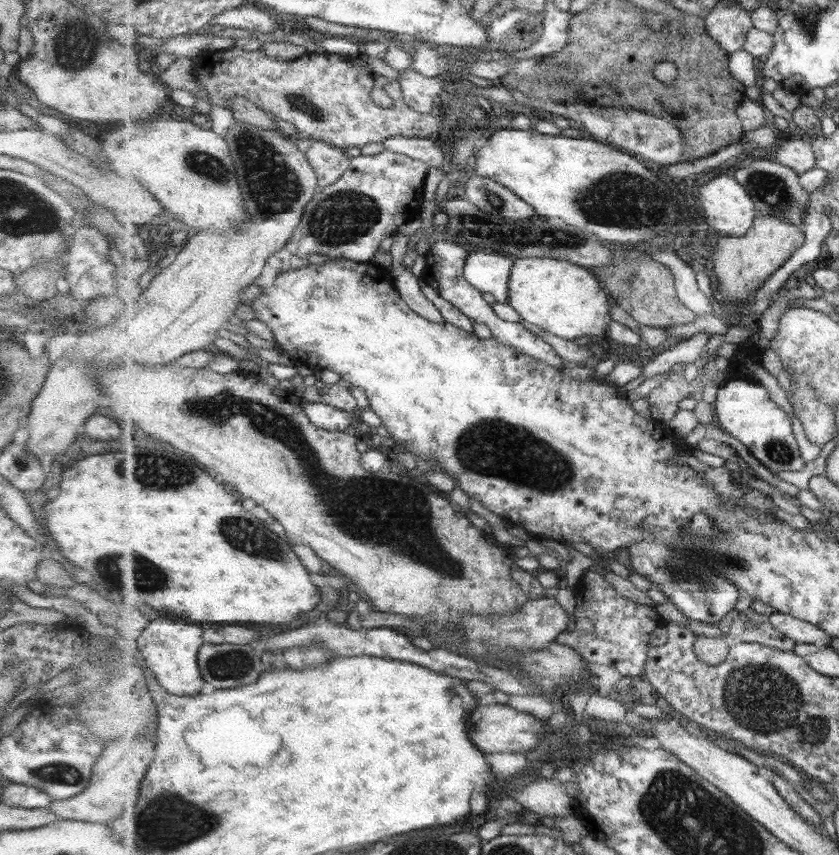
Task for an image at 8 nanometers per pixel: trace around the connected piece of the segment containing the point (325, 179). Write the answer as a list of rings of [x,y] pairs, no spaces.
[[[312,141],[304,153],[317,171],[322,188],[335,184],[352,165],[352,158],[347,155],[345,149],[322,141]]]

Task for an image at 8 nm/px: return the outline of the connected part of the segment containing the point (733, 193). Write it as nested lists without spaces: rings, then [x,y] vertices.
[[[718,175],[707,181],[705,186],[699,188],[699,200],[701,210],[704,211],[704,220],[716,232],[731,237],[743,237],[756,222],[759,211],[756,202],[745,185],[734,176]]]

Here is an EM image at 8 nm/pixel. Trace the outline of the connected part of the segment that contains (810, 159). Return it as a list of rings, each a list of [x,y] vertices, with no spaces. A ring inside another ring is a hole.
[[[809,136],[801,140],[785,138],[776,148],[776,161],[793,168],[795,172],[803,174],[811,168],[817,167],[815,151],[813,151]]]

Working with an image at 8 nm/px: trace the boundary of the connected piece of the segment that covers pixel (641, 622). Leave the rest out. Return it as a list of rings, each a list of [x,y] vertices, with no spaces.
[[[595,574],[591,582],[591,592],[589,586],[583,590],[583,600],[585,600],[583,606],[587,610],[577,610],[575,606],[576,627],[572,632],[561,633],[558,641],[576,648],[587,662],[607,664],[615,668],[621,676],[641,676],[646,672],[652,632],[663,626],[665,622],[656,607],[633,600],[631,610],[605,610],[605,602],[609,604],[609,608],[617,608],[619,596],[624,597],[606,578]]]

